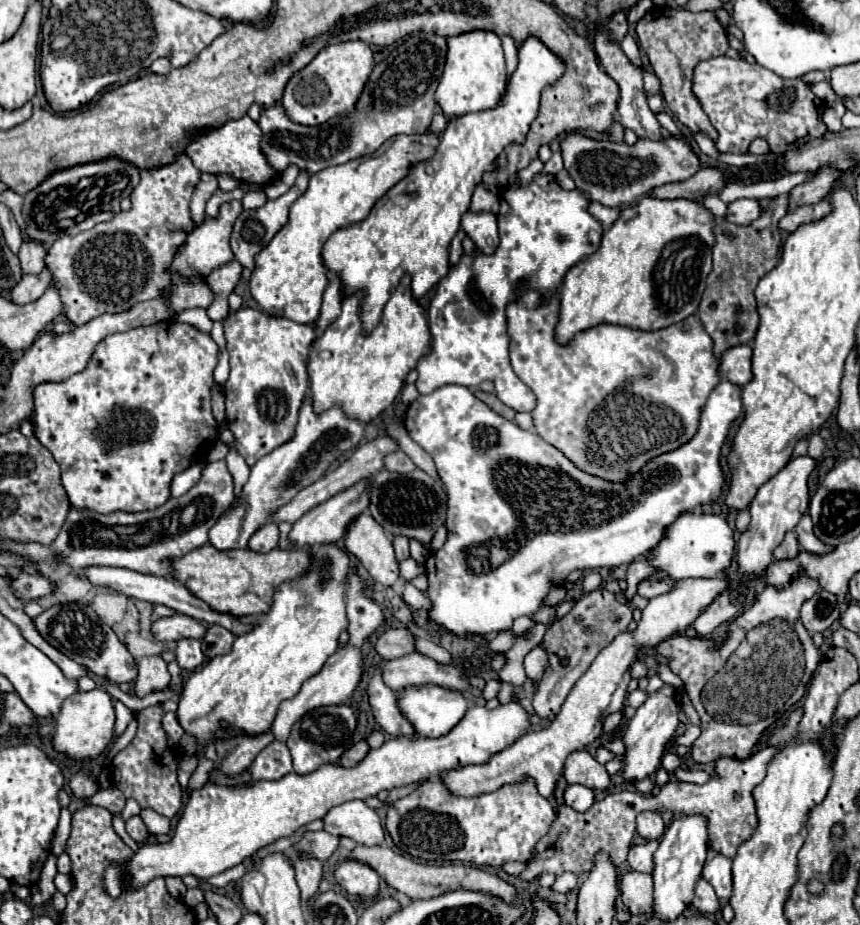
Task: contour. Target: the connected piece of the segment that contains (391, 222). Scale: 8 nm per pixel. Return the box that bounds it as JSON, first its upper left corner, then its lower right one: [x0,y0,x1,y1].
[325,34,565,332]

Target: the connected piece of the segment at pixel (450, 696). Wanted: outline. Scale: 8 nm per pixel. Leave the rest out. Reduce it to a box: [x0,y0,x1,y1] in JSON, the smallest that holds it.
[395,684,467,738]

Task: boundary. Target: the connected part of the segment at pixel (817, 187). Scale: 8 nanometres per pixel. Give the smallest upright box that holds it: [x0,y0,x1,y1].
[787,168,841,212]

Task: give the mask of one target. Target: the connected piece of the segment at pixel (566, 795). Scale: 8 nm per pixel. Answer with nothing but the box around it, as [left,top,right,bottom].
[563,784,595,812]

